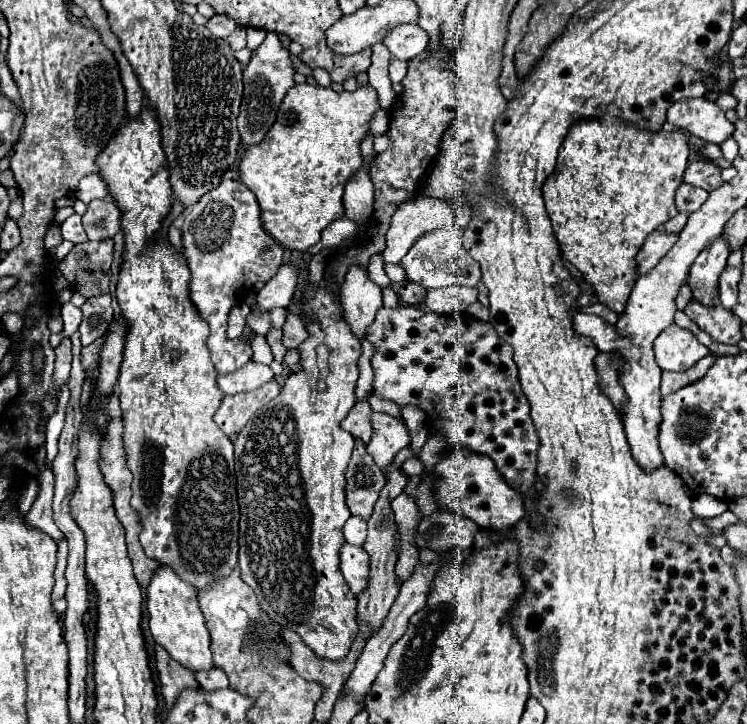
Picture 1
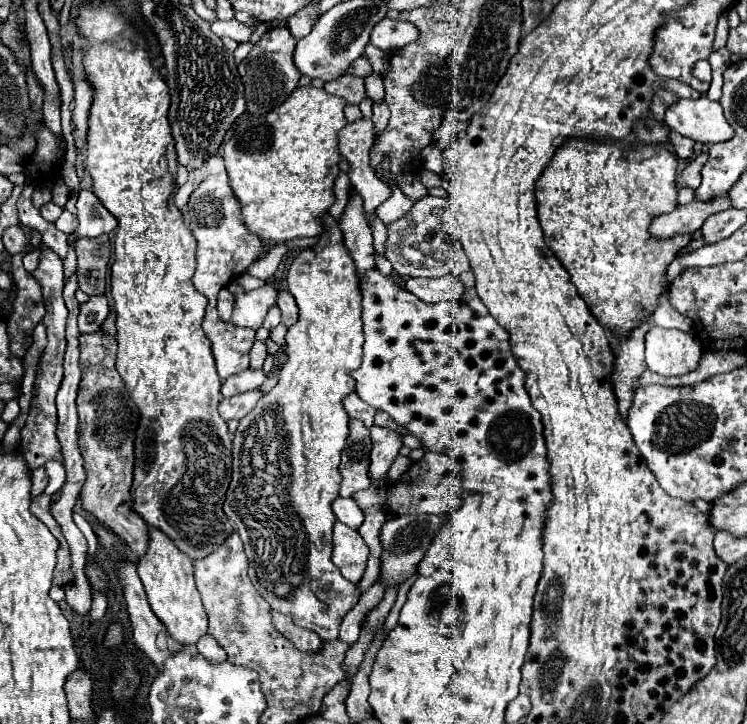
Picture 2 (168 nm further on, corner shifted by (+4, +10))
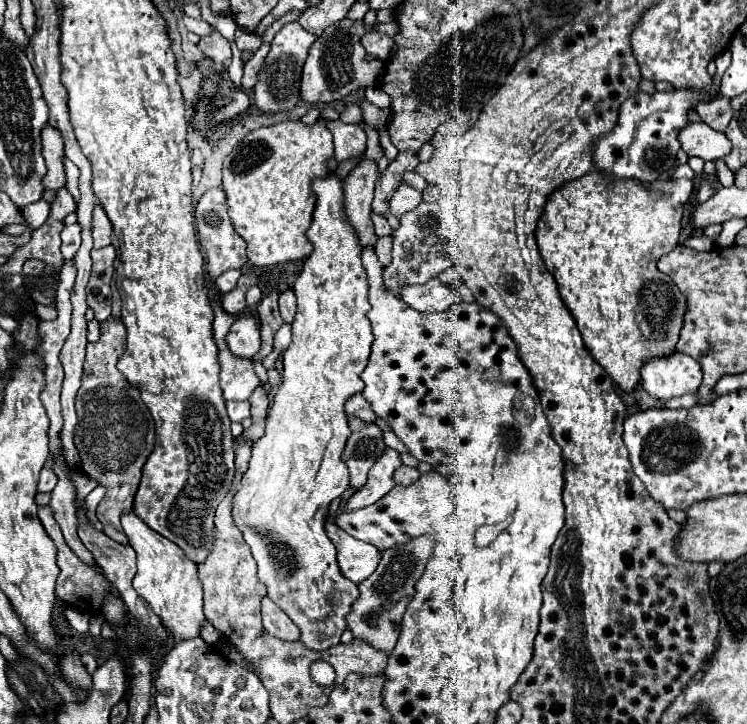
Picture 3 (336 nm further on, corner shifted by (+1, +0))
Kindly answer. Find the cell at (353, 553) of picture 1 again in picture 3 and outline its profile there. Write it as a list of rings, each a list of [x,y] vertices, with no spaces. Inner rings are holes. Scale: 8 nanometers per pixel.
[[[332,520],[326,522],[326,534],[338,550],[338,564],[340,564],[342,574],[348,580],[352,580],[354,584],[360,584],[376,570],[376,566],[382,558],[378,548],[374,548],[372,544],[366,544],[366,542],[358,542],[356,538],[352,538],[344,530],[340,530],[336,526],[336,522],[332,522]]]

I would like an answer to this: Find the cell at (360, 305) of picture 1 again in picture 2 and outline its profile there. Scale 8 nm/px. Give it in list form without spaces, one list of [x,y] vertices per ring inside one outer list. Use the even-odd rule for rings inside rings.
[[[351,192],[351,200],[345,206],[339,228],[343,232],[343,242],[349,250],[349,256],[355,262],[357,278],[363,280],[365,272],[375,268],[375,256],[371,246],[373,234],[369,224],[365,224],[365,216],[361,212],[361,196],[357,196],[357,192]]]

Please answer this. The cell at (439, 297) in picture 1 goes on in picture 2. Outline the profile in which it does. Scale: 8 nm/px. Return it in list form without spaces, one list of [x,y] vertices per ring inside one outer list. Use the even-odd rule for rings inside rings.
[[[457,276],[409,278],[405,282],[405,288],[423,302],[443,302],[443,300],[459,302],[465,290],[463,282]]]

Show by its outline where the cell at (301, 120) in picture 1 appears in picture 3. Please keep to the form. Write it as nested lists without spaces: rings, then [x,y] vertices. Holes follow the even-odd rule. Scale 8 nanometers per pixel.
[[[318,120],[314,126],[280,122],[258,128],[226,156],[222,190],[228,200],[228,216],[238,236],[248,244],[246,252],[252,266],[286,264],[310,254],[312,244],[306,238],[306,230],[316,206],[312,180],[326,176],[328,158],[334,152],[332,134],[324,124],[324,120]]]

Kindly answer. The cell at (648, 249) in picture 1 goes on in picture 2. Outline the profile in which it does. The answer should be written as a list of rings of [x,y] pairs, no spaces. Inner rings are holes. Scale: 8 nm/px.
[[[725,196],[725,200],[713,200],[713,204],[691,202],[685,206],[677,206],[673,212],[657,216],[649,226],[649,232],[655,240],[667,240],[677,234],[693,234],[703,226],[711,212],[721,212],[727,208],[731,208],[729,196]]]

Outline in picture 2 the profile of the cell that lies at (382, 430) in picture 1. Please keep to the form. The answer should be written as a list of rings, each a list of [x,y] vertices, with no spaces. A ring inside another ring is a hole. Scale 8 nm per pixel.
[[[371,426],[371,466],[369,466],[369,476],[371,480],[379,480],[387,476],[387,470],[391,468],[395,456],[399,454],[399,448],[403,446],[401,436],[395,430],[381,428],[381,426]]]

